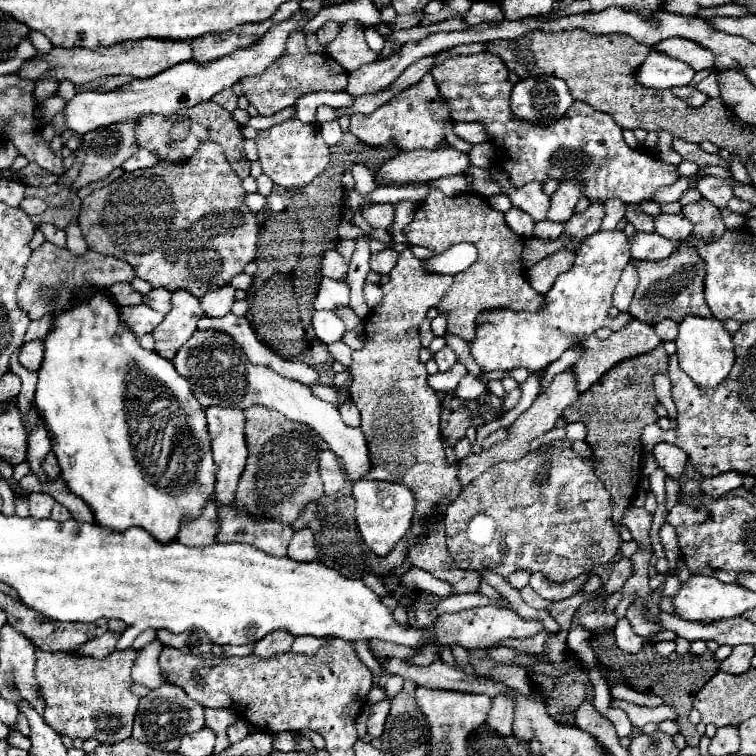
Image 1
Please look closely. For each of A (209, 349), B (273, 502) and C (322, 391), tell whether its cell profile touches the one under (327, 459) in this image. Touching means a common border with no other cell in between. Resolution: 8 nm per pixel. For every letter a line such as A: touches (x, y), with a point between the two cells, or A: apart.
A: touches (341, 463)
B: touches (319, 473)
C: apart

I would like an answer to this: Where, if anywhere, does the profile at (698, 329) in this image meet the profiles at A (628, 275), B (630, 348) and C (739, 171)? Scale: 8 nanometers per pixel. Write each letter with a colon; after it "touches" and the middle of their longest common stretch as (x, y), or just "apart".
A: apart
B: apart
C: apart

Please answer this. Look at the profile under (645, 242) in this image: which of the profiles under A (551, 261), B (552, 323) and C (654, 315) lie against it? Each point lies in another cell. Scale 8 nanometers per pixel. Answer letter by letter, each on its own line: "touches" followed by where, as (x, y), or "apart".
A: apart
B: touches (629, 249)
C: touches (659, 259)

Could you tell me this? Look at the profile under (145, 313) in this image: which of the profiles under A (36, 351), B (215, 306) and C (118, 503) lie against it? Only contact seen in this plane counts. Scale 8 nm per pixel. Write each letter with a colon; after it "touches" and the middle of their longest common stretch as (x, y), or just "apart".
A: apart
B: apart
C: touches (127, 324)

